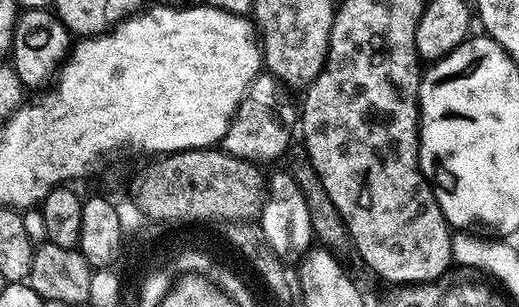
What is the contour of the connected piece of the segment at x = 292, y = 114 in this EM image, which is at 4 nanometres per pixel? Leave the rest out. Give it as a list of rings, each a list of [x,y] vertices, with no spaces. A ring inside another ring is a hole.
[[[263,72],[260,76],[257,76],[245,93],[242,105],[237,108],[233,122],[228,128],[228,134],[223,141],[224,151],[250,162],[262,162],[261,160],[273,160],[276,157],[277,159],[282,157],[292,143],[299,120],[299,110],[291,95],[293,94],[289,86],[282,83],[277,77],[270,75],[268,72]]]

